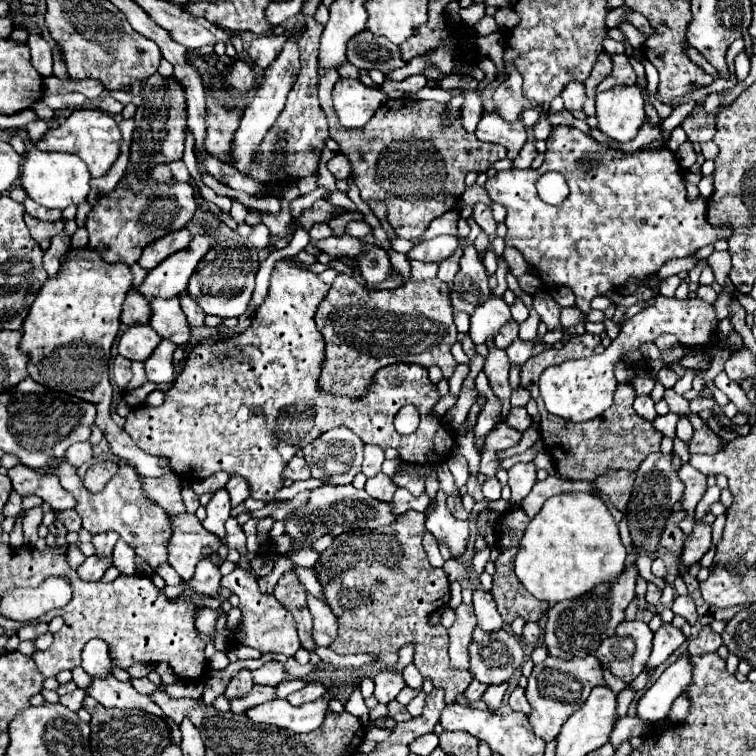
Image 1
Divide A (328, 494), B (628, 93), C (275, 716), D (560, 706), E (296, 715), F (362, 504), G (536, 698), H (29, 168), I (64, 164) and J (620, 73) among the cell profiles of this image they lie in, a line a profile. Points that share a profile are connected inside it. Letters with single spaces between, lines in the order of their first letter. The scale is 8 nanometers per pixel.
A F
B
C E
D G
H I
J

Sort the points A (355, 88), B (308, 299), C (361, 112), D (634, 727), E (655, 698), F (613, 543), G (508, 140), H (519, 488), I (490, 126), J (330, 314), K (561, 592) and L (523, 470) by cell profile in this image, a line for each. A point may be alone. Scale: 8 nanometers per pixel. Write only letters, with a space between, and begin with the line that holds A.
A C
B
D
E
F K
G I
H L
J

